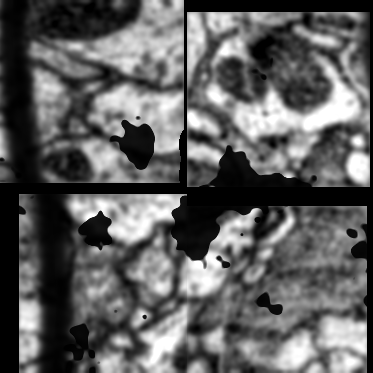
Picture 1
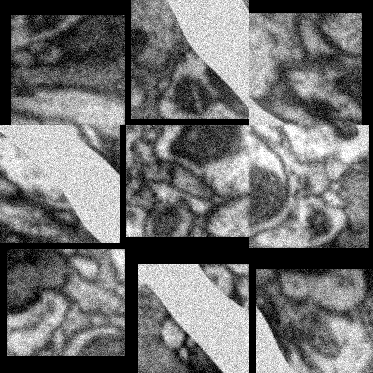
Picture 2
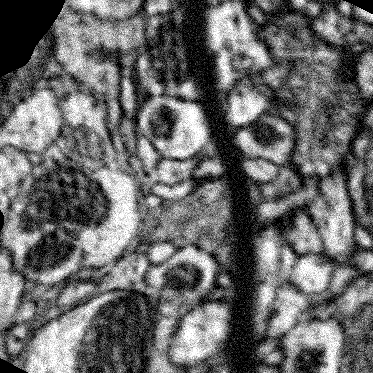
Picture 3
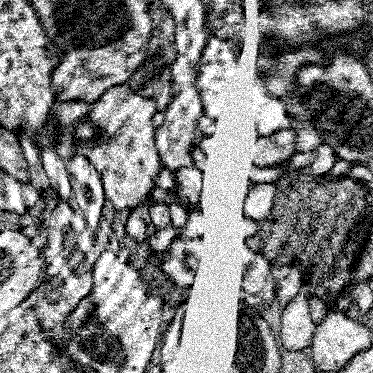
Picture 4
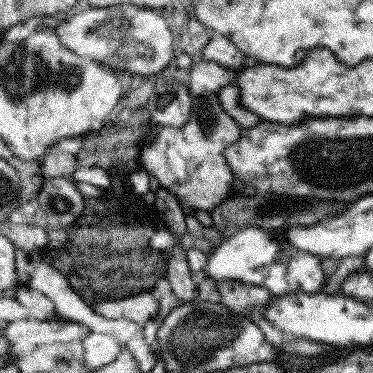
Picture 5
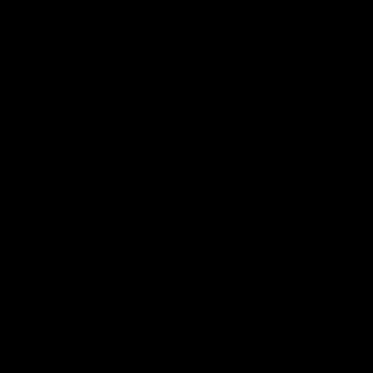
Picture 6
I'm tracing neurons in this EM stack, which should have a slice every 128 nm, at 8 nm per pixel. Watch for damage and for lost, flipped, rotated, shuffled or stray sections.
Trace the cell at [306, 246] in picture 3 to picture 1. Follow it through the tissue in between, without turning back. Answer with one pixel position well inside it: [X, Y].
[28, 350]

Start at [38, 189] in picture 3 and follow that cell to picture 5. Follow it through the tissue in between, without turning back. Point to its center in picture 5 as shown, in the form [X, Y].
[33, 98]

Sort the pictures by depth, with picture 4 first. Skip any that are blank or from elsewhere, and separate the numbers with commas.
4, 5, 2, 1, 3

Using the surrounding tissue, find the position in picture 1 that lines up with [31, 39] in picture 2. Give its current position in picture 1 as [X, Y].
[251, 252]

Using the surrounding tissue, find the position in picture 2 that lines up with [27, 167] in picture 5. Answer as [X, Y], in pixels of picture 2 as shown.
[300, 183]

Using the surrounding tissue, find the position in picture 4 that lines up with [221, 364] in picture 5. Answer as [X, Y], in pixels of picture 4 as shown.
[360, 71]

